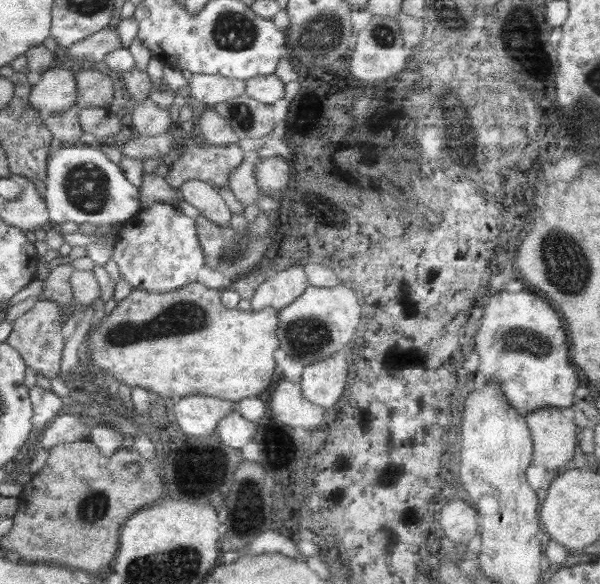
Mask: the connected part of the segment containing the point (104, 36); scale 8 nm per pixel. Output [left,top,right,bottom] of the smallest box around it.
[67,26,123,66]

